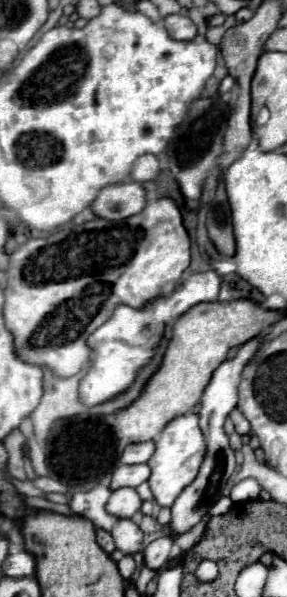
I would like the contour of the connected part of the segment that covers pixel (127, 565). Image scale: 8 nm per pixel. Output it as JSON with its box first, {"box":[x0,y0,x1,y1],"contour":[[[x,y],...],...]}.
{"box":[118,555,136,579],"contour":[[[126,555],[124,559],[118,561],[118,569],[120,569],[120,575],[124,579],[130,579],[130,575],[136,571],[136,563],[134,563],[134,559],[130,555]]]}

